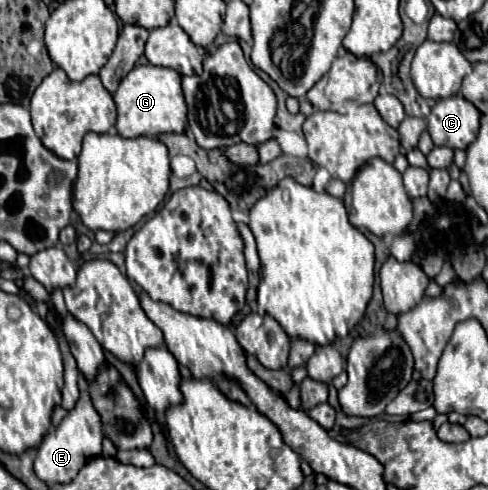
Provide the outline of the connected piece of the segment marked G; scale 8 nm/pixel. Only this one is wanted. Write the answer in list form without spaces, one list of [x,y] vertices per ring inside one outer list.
[[[153,64],[135,66],[119,84],[115,96],[117,104],[117,132],[123,138],[157,136],[161,132],[183,132],[187,122],[187,106],[181,92],[181,74],[171,68]]]

